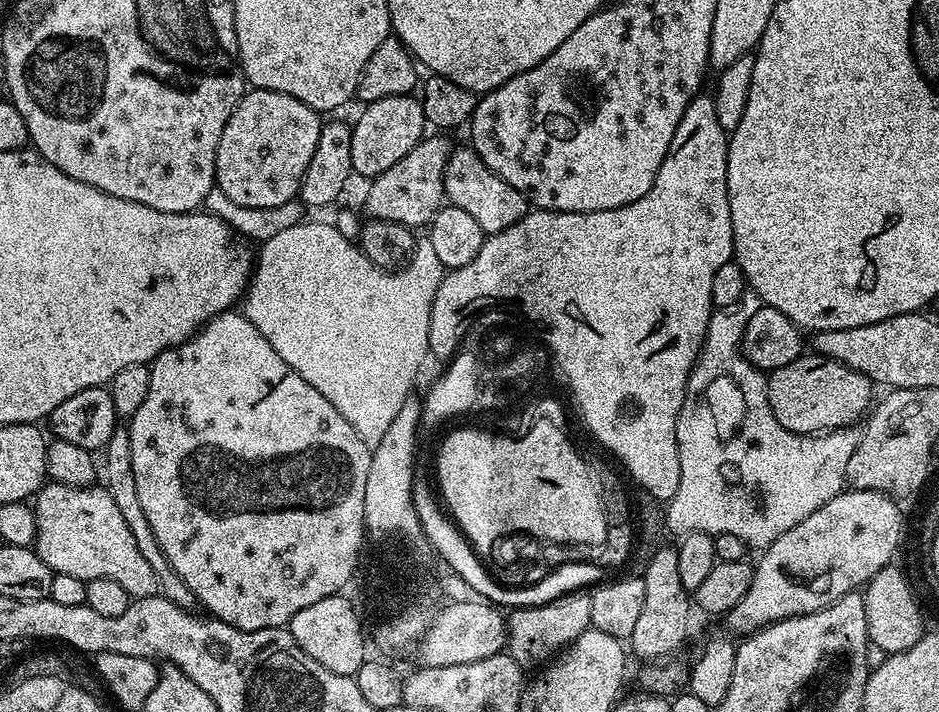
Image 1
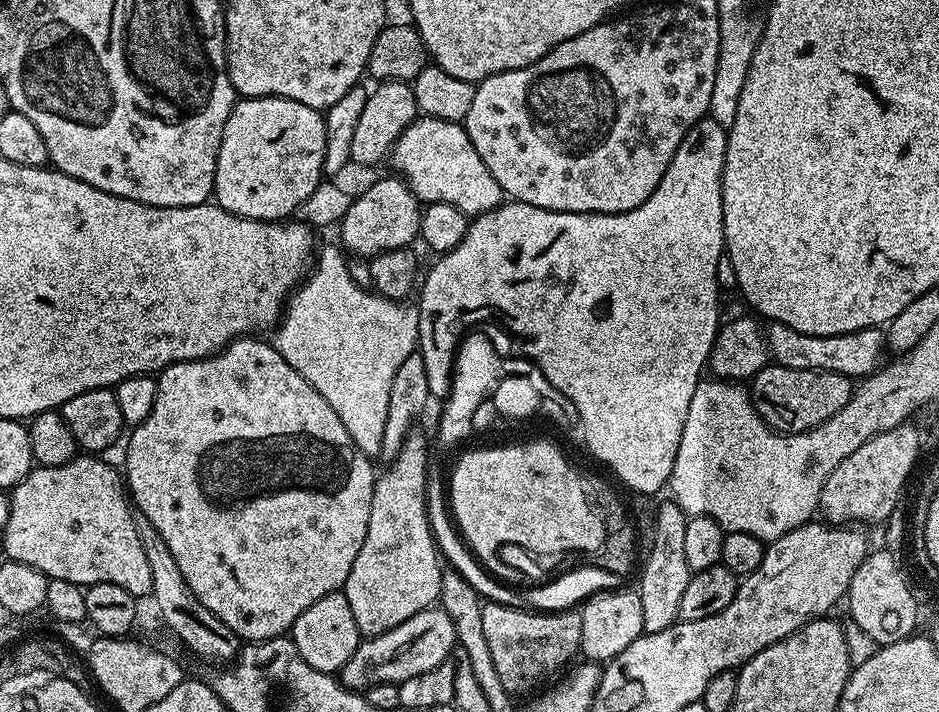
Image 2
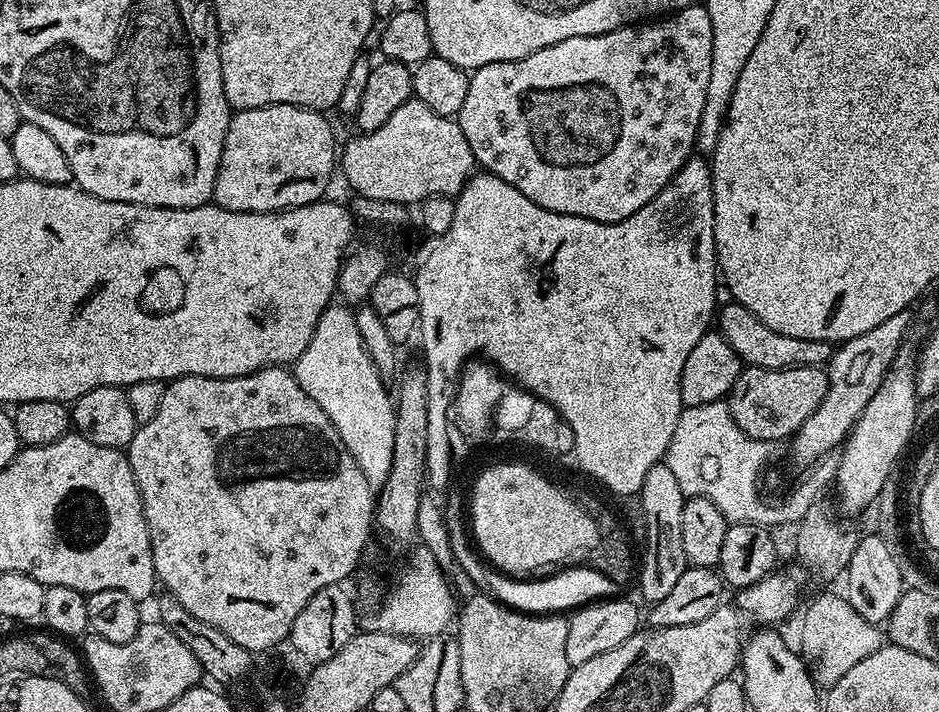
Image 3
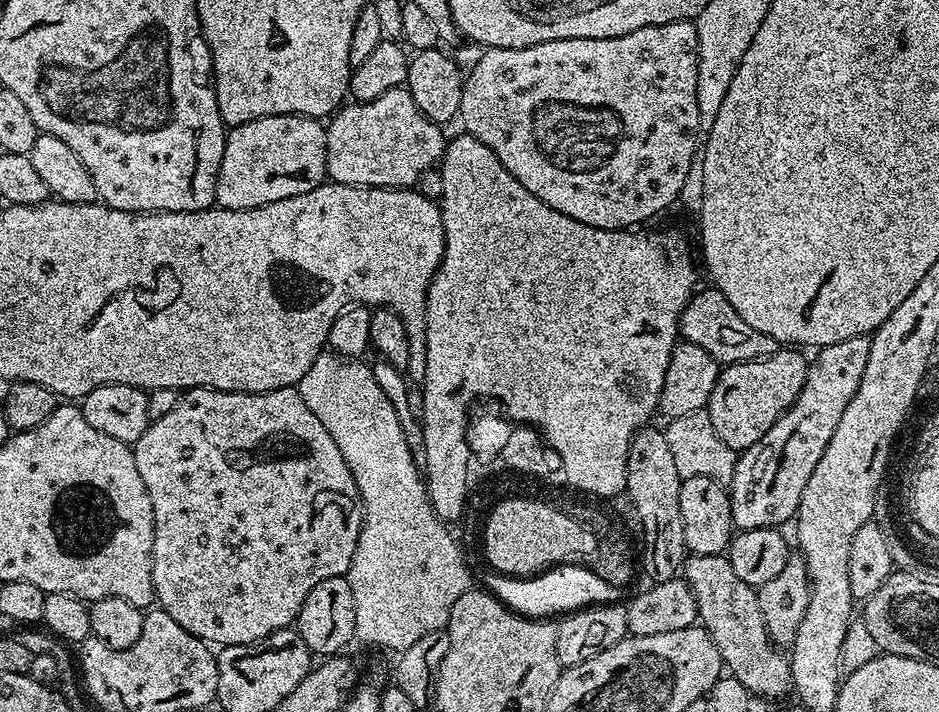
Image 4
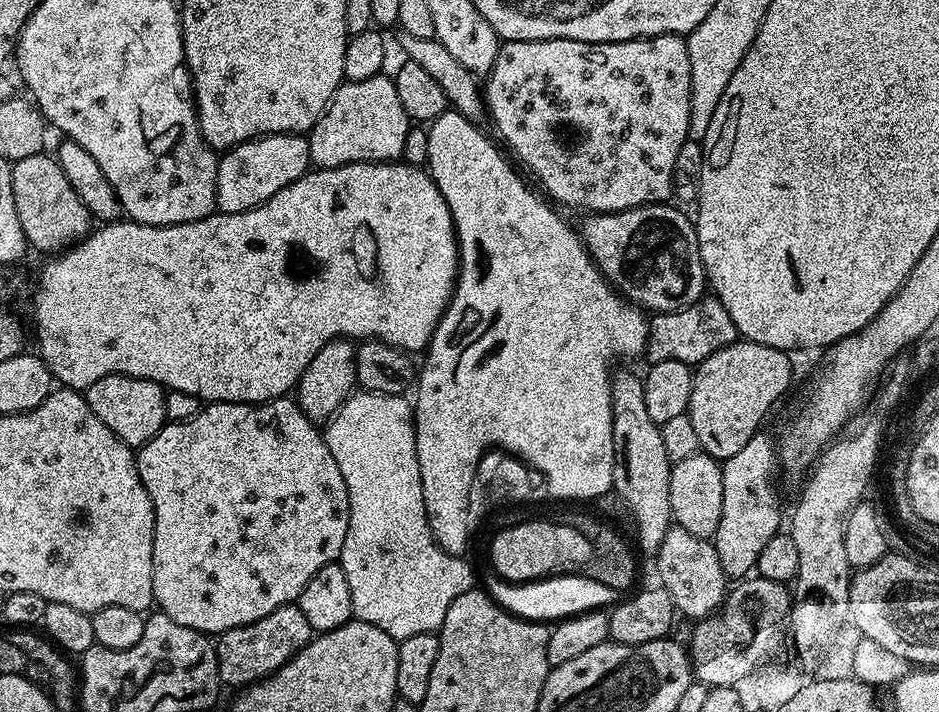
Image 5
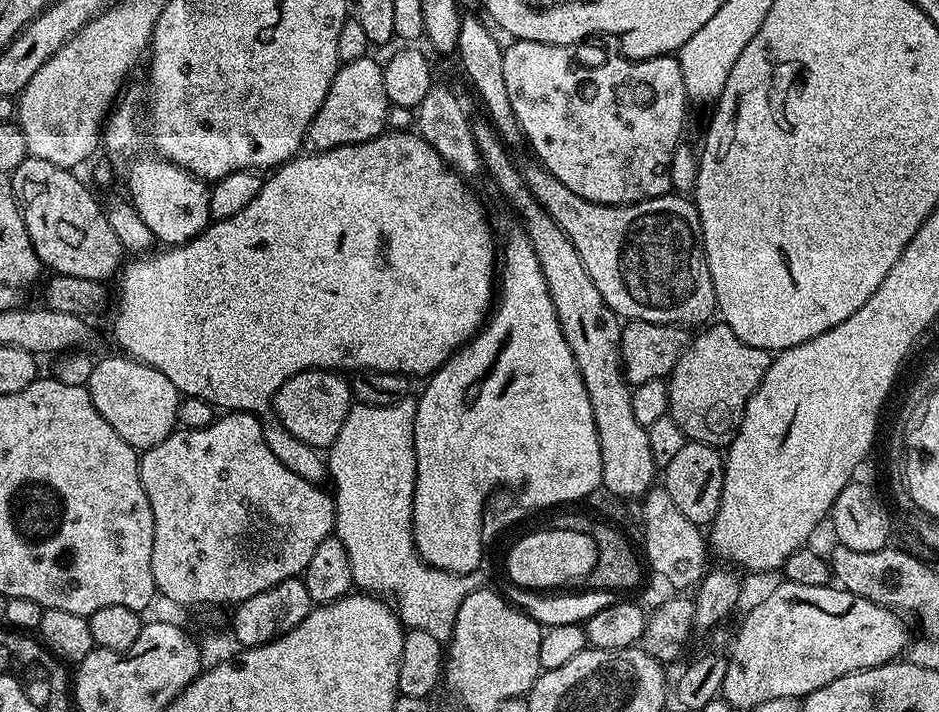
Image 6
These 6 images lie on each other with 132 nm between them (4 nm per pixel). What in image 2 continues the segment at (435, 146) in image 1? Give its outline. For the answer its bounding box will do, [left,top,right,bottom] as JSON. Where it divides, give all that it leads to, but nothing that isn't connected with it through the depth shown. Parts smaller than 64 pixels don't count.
[339,174,421,258]

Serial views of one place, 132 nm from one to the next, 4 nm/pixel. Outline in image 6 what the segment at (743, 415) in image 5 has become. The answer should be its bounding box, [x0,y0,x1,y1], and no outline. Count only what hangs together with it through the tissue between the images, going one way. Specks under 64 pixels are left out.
[667,322,773,449]

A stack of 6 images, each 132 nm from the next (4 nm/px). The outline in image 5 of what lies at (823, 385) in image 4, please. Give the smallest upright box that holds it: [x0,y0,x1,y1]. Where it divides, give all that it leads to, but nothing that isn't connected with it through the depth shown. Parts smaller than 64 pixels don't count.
[714,430,781,578]

